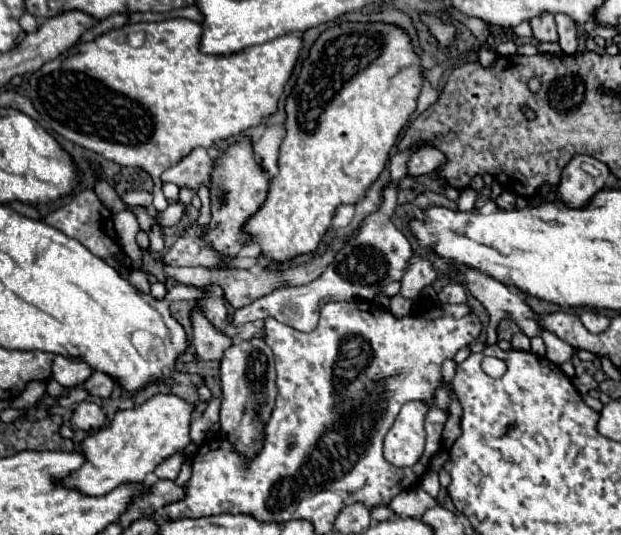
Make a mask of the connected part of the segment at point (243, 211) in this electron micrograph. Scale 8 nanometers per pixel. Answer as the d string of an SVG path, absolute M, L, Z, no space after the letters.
M247 138L237 144L231 144L219 160L215 160L215 170L211 182L207 184L211 190L211 228L203 240L207 240L217 252L225 258L239 254L239 250L251 242L251 236L243 230L245 222L263 206L267 198L269 180L265 170L253 158L253 146Z

